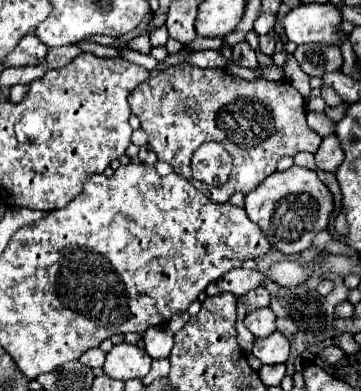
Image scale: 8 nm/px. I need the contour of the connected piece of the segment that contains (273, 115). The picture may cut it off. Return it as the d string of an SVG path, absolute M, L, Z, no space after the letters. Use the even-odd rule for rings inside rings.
M184 63L166 69L156 77L146 79L128 95L128 103L132 107L132 113L138 115L142 129L148 133L148 145L158 155L158 159L170 163L178 175L190 179L190 183L198 191L202 191L216 203L226 203L238 191L250 193L252 189L256 189L268 175L276 171L276 163L280 161L280 157L284 155L294 157L300 151L316 153L316 149L322 143L322 137L316 131L312 131L306 123L304 97L288 81L268 81L268 79L244 81L240 77L228 75L224 69L200 69L196 65ZM206 141L224 143L234 159L230 179L222 187L204 185L200 181L194 181L190 175L190 157Z

